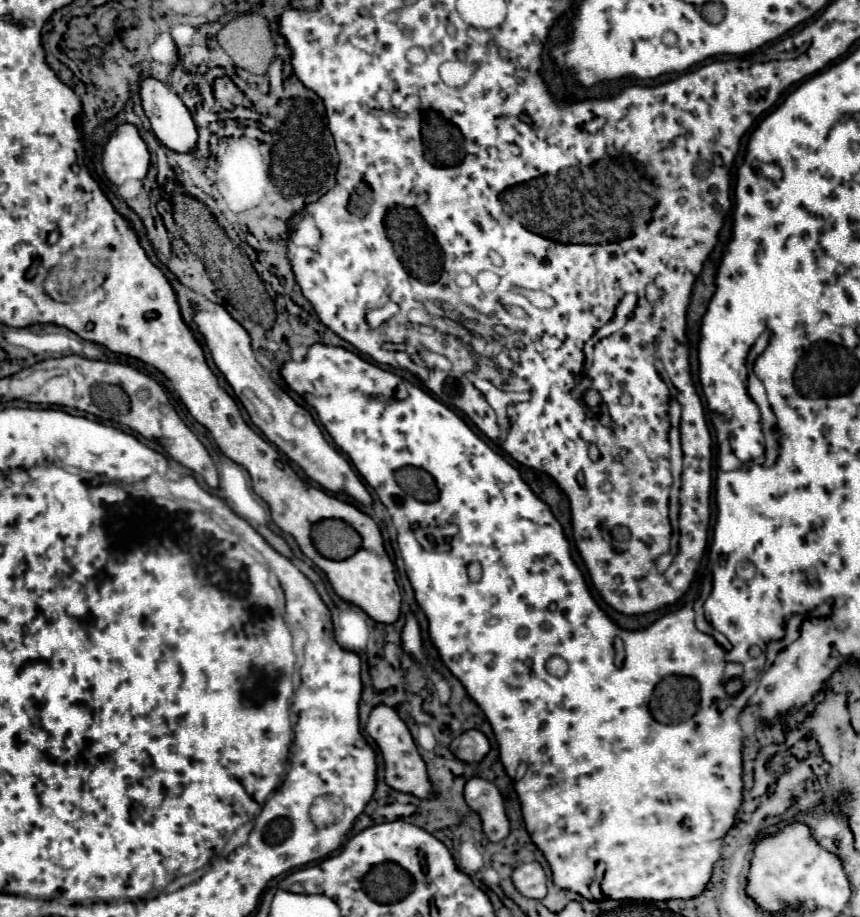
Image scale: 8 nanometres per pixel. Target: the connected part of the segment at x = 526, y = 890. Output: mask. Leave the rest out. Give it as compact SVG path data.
M536 863L536 871L530 865L520 865L518 869L514 869L512 881L514 887L526 897L542 899L546 895L546 875L538 863Z

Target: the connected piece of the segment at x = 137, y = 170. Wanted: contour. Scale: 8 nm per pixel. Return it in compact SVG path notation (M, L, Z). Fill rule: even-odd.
M120 125L108 139L102 157L106 177L122 185L128 179L144 179L150 165L146 143L134 125Z

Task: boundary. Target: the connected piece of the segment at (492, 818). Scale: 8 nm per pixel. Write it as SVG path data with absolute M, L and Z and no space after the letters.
M474 777L464 787L466 803L482 817L484 835L496 843L508 835L504 797L496 785L486 779Z

